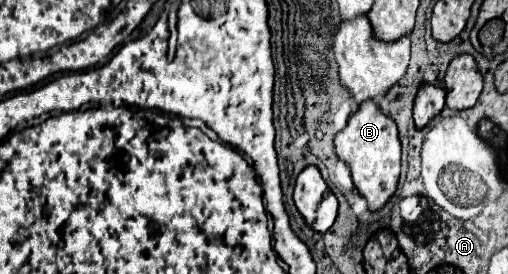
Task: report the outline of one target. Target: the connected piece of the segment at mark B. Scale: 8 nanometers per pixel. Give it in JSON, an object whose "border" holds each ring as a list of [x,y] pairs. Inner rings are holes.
{"border":[[[360,104],[358,112],[348,120],[346,128],[334,138],[336,154],[350,166],[354,188],[366,198],[368,210],[380,210],[396,192],[400,178],[400,140],[396,124],[382,114],[376,104]]]}

